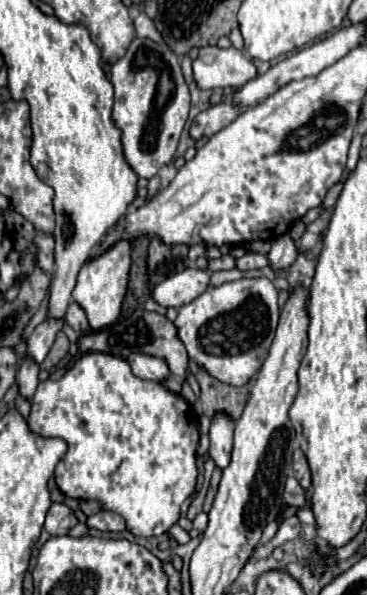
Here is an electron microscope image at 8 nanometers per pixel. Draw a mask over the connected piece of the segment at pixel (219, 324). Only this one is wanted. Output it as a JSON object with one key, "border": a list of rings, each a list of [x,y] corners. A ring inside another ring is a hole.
{"border":[[[266,277],[240,279],[210,287],[200,297],[182,305],[174,325],[188,355],[212,377],[226,385],[242,387],[258,373],[272,345],[278,325],[278,291]]]}

